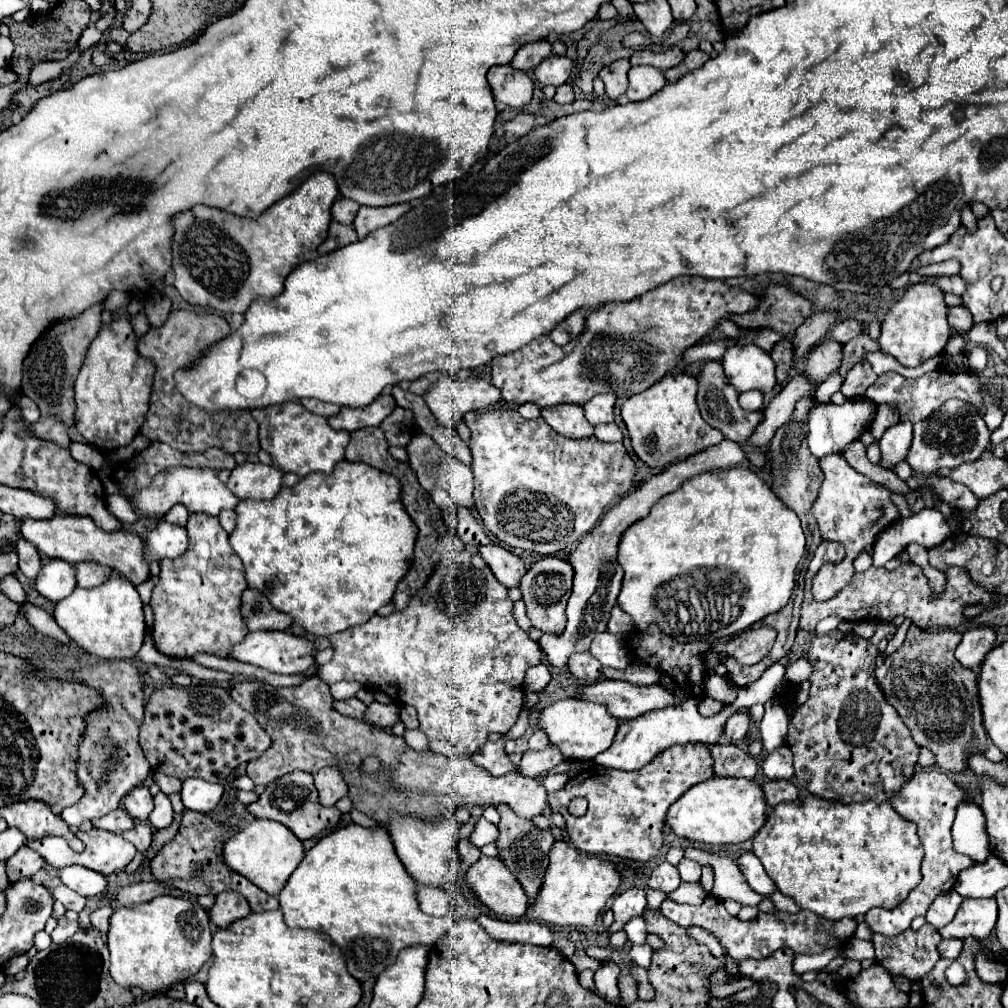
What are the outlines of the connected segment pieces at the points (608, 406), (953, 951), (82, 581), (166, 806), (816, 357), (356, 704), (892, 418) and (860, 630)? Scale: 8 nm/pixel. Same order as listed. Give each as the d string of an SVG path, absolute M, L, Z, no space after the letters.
M612 394L594 396L588 404L584 404L584 412L586 412L588 422L592 426L614 422L614 402L616 402L616 396L612 396Z
M942 940L938 944L940 956L950 958L950 960L956 960L956 956L960 954L960 948L962 948L962 940Z
M80 562L76 564L76 578L80 588L96 588L104 584L110 578L112 570L108 566L92 564L92 562Z
M162 792L156 794L156 796L154 796L154 810L150 812L148 822L150 822L156 830L160 830L160 828L170 826L172 816L174 816L174 812L172 812L172 804L170 804L168 796L162 794Z
M828 340L812 348L812 352L804 362L802 374L812 382L814 388L818 388L822 382L830 378L830 374L834 374L840 368L840 364L842 364L842 346L834 340Z
M348 698L348 700L344 700L344 702L336 702L336 704L340 704L340 706L334 706L334 710L338 710L340 714L344 714L344 716L352 716L352 718L364 718L364 704L358 700L358 698Z
M880 404L878 410L876 410L876 416L872 420L872 426L870 426L870 432L874 434L876 440L880 440L880 436L894 424L900 422L900 414L890 406L890 404Z
M862 620L862 622L856 622L852 628L854 628L854 632L858 634L858 636L862 636L862 638L872 638L874 636L874 630L876 630L876 626L872 626L876 620Z

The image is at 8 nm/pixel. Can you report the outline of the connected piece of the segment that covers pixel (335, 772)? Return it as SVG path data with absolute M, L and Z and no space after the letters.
M324 768L314 776L318 790L318 800L322 806L334 806L340 798L348 794L348 786L338 768Z

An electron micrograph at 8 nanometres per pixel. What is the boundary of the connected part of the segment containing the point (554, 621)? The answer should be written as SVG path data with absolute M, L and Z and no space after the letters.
M548 556L538 560L520 580L520 592L522 592L522 600L526 604L526 614L532 622L534 628L542 630L542 632L550 632L560 636L566 628L566 600L570 596L572 590L572 566L556 556Z

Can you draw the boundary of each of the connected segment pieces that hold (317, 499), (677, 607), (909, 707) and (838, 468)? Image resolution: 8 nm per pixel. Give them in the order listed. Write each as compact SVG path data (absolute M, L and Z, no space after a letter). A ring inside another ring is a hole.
M338 462L334 472L332 474L308 474L304 476L302 480L298 480L296 486L292 488L282 488L272 500L242 500L234 512L236 512L236 528L234 532L230 534L230 544L234 548L234 552L240 556L244 568L246 568L246 580L248 580L248 586L262 592L268 602L280 610L280 612L286 612L294 618L296 624L304 626L308 634L314 634L314 636L332 636L336 632L342 632L350 626L356 626L356 624L364 624L366 620L370 620L378 608L386 606L392 596L394 596L394 590L396 590L396 584L400 578L404 578L408 574L408 570L412 568L412 556L414 556L414 542L416 542L416 534L418 534L418 528L416 524L412 522L412 518L408 516L408 512L404 510L404 504L400 500L400 482L392 476L392 474L386 474L386 472L380 472L368 464L362 464L362 462Z
M728 468L702 472L686 480L676 492L662 496L650 514L628 528L620 540L618 560L624 568L622 592L618 606L634 618L638 630L644 630L650 622L656 622L660 630L678 642L716 640L732 636L750 628L764 616L778 612L792 596L796 586L796 566L804 556L804 532L796 512L786 508L782 500L770 490L770 486L748 468ZM696 570L722 570L736 578L736 600L724 600L722 618L730 622L698 622L696 612L688 600L690 574Z
M912 624L904 644L894 654L886 656L884 664L876 668L876 678L888 704L892 704L906 722L916 744L932 750L938 758L938 766L946 772L960 772L968 768L970 754L986 752L986 732L980 718L974 732L976 710L980 716L974 670L964 668L954 658L954 650L960 640L962 634L956 630L928 632ZM974 738L976 750L966 750Z
M832 454L822 458L824 482L820 486L818 496L812 506L812 514L816 519L822 538L830 542L840 542L846 548L848 568L854 574L856 556L866 550L872 552L872 544L880 532L884 532L890 524L900 518L898 506L892 502L892 492L856 472L840 454Z

